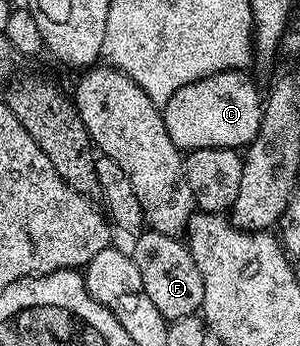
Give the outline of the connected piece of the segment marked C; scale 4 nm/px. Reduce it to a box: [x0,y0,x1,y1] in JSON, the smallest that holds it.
[162,70,264,153]

